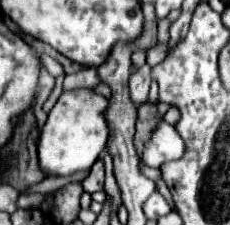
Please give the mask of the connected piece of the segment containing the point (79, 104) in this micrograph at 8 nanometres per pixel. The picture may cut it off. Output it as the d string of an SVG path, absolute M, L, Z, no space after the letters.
M91 89L65 91L59 97L55 107L49 111L39 139L39 165L45 177L63 177L91 169L107 143L107 123L103 117L107 107L105 103L105 97L93 93Z

